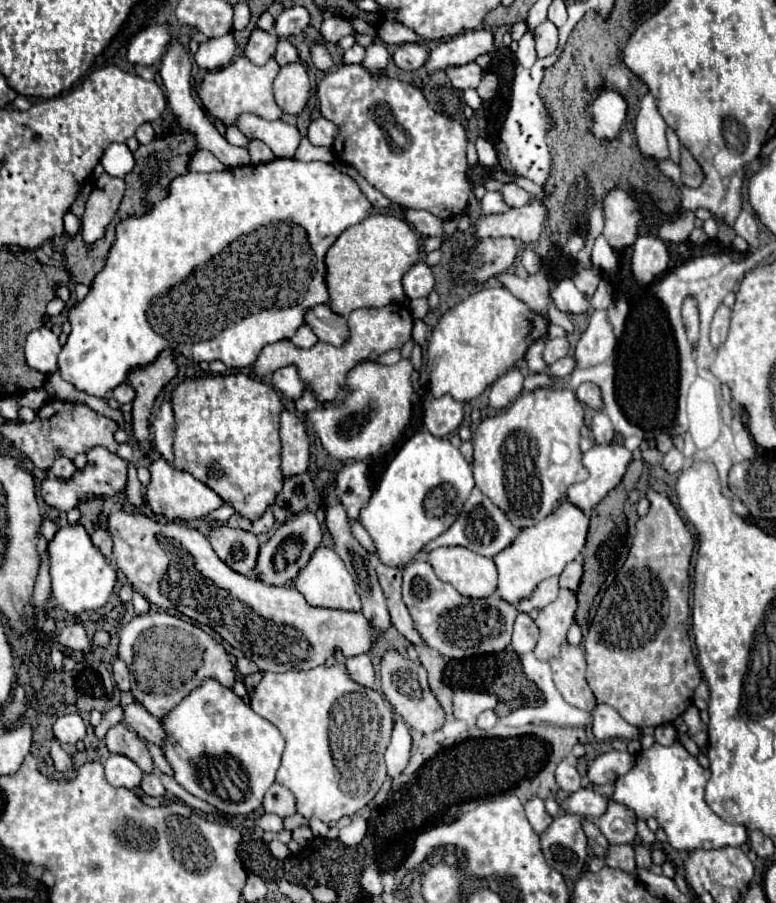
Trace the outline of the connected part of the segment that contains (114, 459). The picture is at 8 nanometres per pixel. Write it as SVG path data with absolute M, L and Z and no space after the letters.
M103 446L91 448L87 452L87 464L75 472L75 476L67 478L67 480L59 480L59 478L47 478L41 484L41 496L45 500L45 504L69 512L71 508L79 506L83 500L91 498L91 496L113 496L119 490L123 490L127 484L127 462L123 458L119 458L117 454L109 452Z

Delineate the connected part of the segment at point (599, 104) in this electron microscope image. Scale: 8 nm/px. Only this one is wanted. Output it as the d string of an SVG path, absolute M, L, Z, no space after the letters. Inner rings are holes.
M601 90L591 104L591 114L593 114L591 132L599 138L615 140L627 116L627 102L615 90Z

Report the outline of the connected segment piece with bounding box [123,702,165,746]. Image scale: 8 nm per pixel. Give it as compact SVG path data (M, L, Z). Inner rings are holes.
M139 702L125 704L123 706L123 714L125 714L123 724L127 728L131 728L133 732L137 732L147 742L153 742L153 744L159 744L159 746L163 744L163 738L165 738L163 726L161 726L161 722L155 716L151 716L143 708L143 704L139 704Z

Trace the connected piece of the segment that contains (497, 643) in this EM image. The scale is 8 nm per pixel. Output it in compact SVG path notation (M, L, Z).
M417 558L403 568L403 602L409 608L421 640L441 656L459 660L473 654L501 652L511 642L511 630L517 616L515 606L503 602L497 594L483 600L461 596L451 584L441 582L425 560Z

